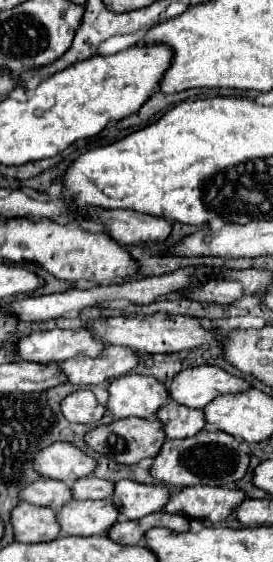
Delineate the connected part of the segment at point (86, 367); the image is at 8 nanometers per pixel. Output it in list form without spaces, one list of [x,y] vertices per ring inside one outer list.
[[[109,346],[103,350],[101,356],[75,356],[63,362],[57,362],[57,368],[67,376],[69,384],[87,386],[87,384],[101,384],[105,380],[113,380],[121,374],[131,372],[137,366],[139,358],[133,350],[125,346]]]

